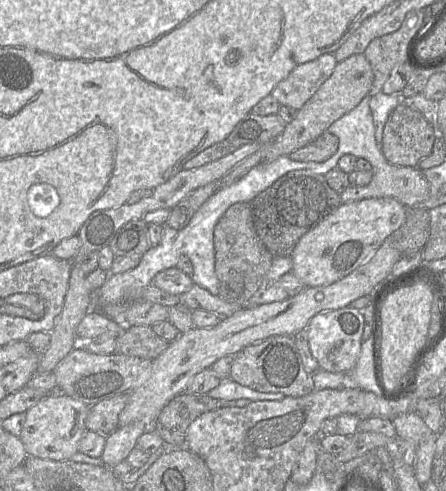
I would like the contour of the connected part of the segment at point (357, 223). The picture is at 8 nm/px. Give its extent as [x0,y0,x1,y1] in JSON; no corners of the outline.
[291,198,407,287]

